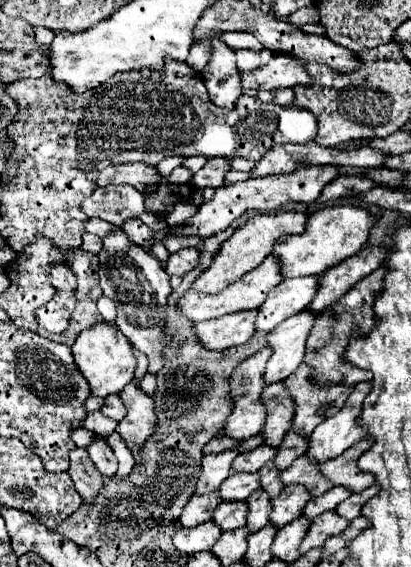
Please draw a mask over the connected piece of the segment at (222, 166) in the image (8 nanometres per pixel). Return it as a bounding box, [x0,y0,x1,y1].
[191,160,229,188]

